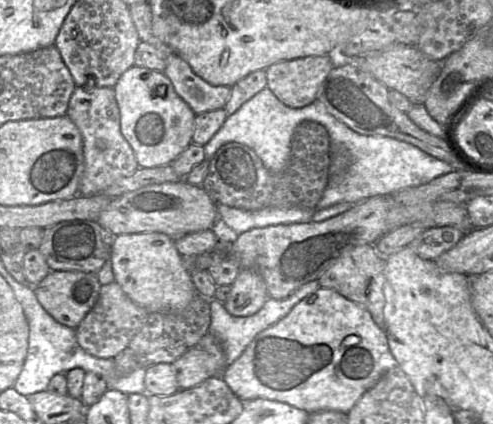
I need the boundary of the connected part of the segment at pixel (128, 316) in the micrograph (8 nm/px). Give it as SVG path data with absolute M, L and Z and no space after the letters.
M117 282L101 285L97 301L75 329L77 342L90 355L114 358L127 349L131 339L145 325L148 315L148 311L133 302Z

